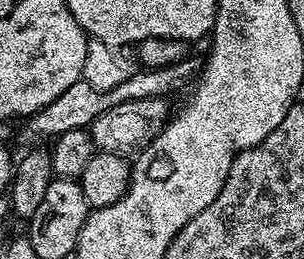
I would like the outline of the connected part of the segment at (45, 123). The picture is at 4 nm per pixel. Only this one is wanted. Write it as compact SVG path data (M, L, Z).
M171 66L155 67L153 69L141 68L125 82L117 87L100 90L94 85L84 81L71 84L71 88L64 90L60 96L55 96L51 104L47 104L38 114L28 119L29 134L34 143L41 144L46 140L58 138L63 132L86 129L95 120L95 116L103 116L107 108L115 108L115 104L127 104L127 100L143 100L144 98L160 98L169 96L177 90L173 82L169 82Z

